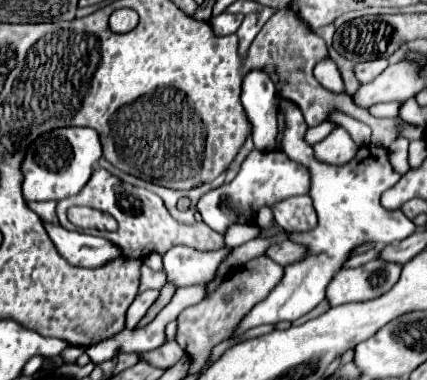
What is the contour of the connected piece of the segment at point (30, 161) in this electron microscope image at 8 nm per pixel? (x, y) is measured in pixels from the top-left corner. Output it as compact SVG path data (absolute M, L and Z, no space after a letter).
M66 127L38 137L32 151L28 149L24 159L24 183L22 193L26 201L60 201L78 195L94 173L94 165L102 157L100 137L88 127Z

